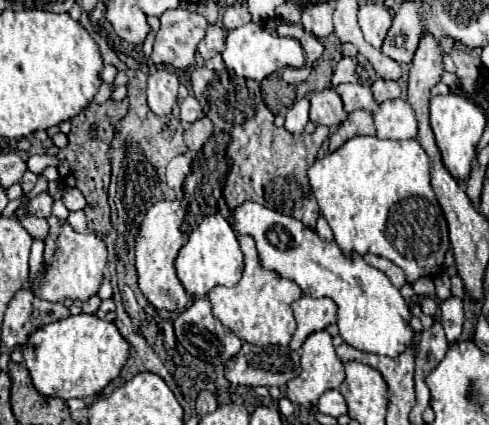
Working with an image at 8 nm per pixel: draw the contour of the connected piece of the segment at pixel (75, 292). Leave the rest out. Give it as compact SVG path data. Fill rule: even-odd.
M49 216L49 236L45 238L45 280L35 288L35 294L43 300L49 300L49 302L63 302L65 298L71 298L71 300L89 300L91 296L97 294L103 278L105 278L105 266L107 266L107 246L101 238L97 238L95 234L79 234L75 232L67 222L61 224L55 216Z

